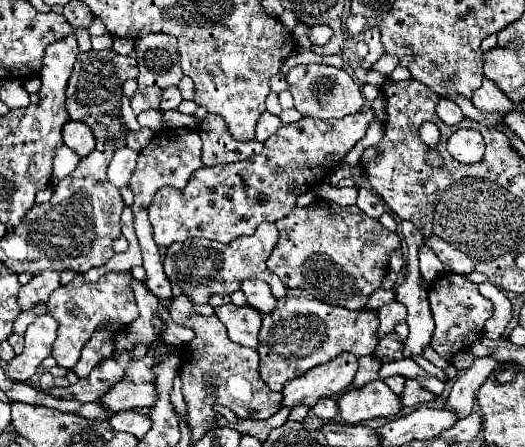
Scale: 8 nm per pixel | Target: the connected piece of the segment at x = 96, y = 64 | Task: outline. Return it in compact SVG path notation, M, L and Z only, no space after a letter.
M89 50L89 52L79 52L73 74L67 84L67 100L65 108L69 112L71 120L81 120L85 122L95 138L97 138L97 150L103 150L105 142L105 130L95 122L99 110L119 110L119 96L123 96L123 82L127 78L137 78L137 62L133 56L121 56L113 50Z

